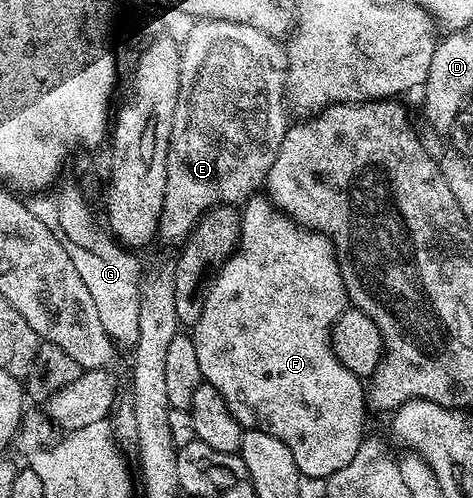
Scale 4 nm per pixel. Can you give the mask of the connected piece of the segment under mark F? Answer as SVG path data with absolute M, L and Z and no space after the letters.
M254 196L245 199L240 207L241 235L233 253L226 258L222 266L217 267L204 291L203 312L199 320L191 328L191 337L195 344L195 353L199 359L199 372L202 379L211 384L223 396L227 408L231 408L231 416L239 420L245 430L262 430L267 436L275 436L275 440L283 440L287 448L291 448L291 456L295 456L295 464L301 475L311 478L328 479L333 473L345 468L354 459L362 441L367 437L365 431L365 414L367 415L367 386L333 355L331 331L339 320L339 316L350 305L349 294L345 291L345 281L341 269L333 253L333 241L325 234L315 230L307 230L288 218L282 210L278 210L268 197Z

